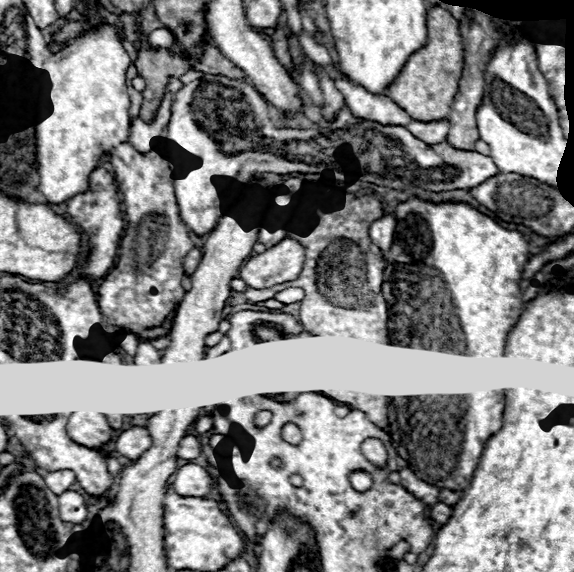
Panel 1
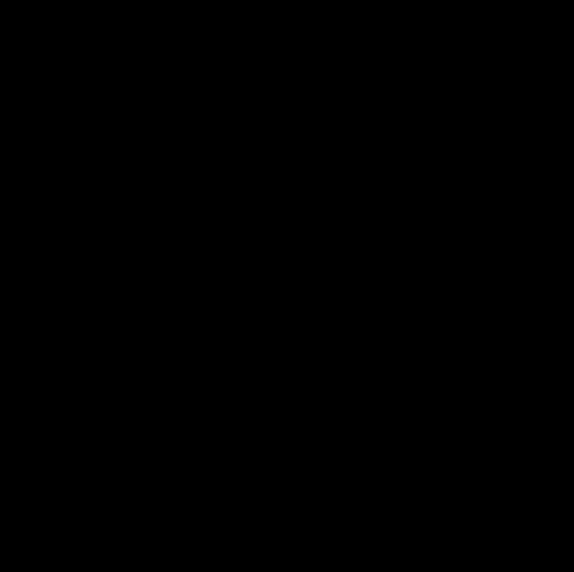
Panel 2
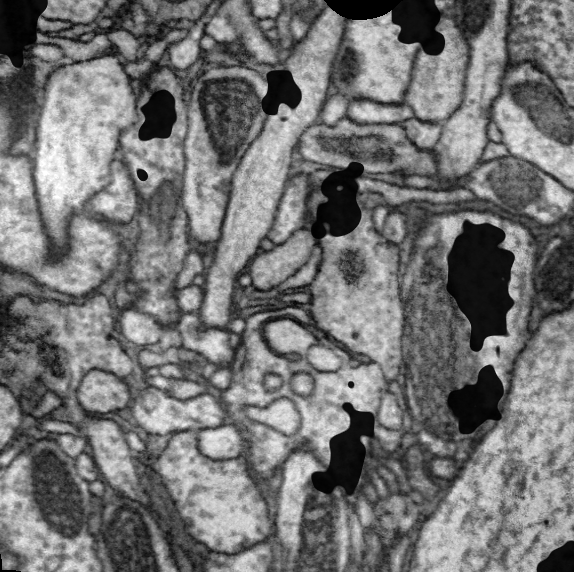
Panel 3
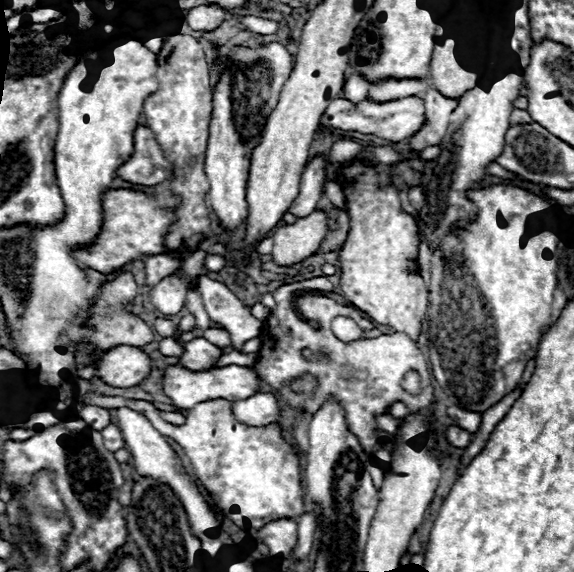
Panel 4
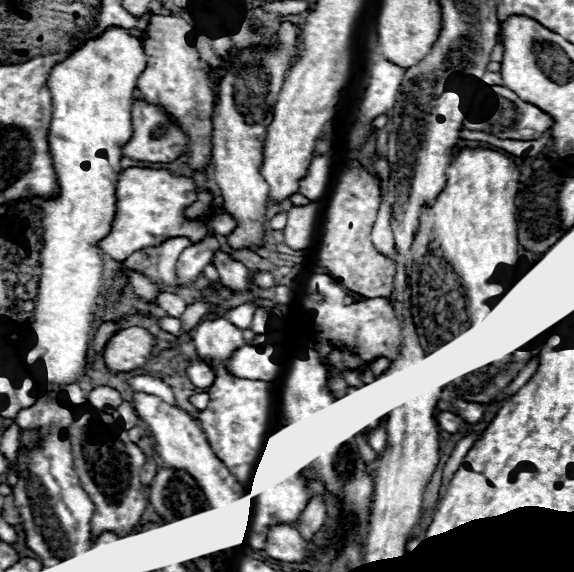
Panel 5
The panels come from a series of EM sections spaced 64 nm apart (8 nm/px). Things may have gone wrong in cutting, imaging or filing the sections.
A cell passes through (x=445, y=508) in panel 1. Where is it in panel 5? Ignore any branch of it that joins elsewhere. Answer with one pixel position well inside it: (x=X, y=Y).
(x=450, y=422)

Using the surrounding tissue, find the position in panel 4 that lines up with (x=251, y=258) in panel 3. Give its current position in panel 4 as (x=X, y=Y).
(x=275, y=228)

